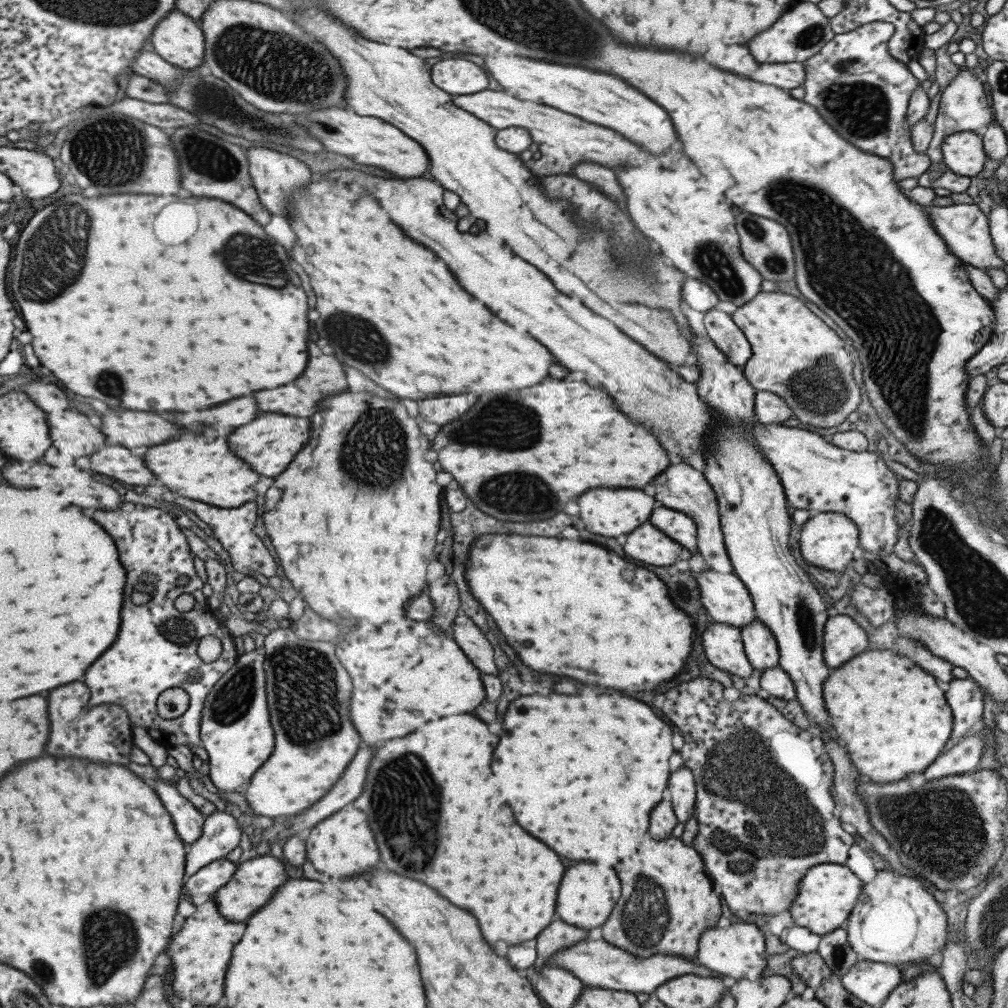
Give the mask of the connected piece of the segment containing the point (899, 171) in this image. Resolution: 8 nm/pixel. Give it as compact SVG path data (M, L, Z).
M868 22L851 32L835 34L832 40L825 43L807 60L800 62L804 65L805 76L803 100L816 108L817 114L849 144L856 146L863 152L880 156L892 164L894 180L915 178L927 170L930 160L924 152L913 150L909 126L905 122L908 97L918 88L919 81L909 73L907 65L895 60L887 54L887 41L893 35L894 26L888 22Z

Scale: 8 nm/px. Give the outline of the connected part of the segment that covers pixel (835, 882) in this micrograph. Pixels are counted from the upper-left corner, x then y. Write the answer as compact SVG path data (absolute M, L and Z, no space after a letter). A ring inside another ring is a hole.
M819 864L809 867L796 888L788 913L797 926L809 929L816 935L824 935L845 924L863 882L841 864Z

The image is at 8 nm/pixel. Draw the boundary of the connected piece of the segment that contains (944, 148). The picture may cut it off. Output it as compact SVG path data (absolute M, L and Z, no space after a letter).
M969 131L954 132L946 136L940 149L945 166L959 176L975 176L986 157L981 137Z

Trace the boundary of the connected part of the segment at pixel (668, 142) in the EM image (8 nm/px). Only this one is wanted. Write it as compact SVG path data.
M485 58L485 70L493 76L504 90L512 92L525 92L525 88L533 90L533 101L545 106L556 108L573 116L578 116L587 122L599 124L599 126L609 127L613 132L617 132L623 138L631 140L633 144L640 146L649 154L661 154L665 152L675 142L675 130L671 126L671 120L663 108L659 108L655 102L645 98L641 92L625 84L623 80L611 76L611 74L599 74L591 72L585 68L575 68L575 66L559 66L559 64L549 64L549 62L537 62L529 58Z

